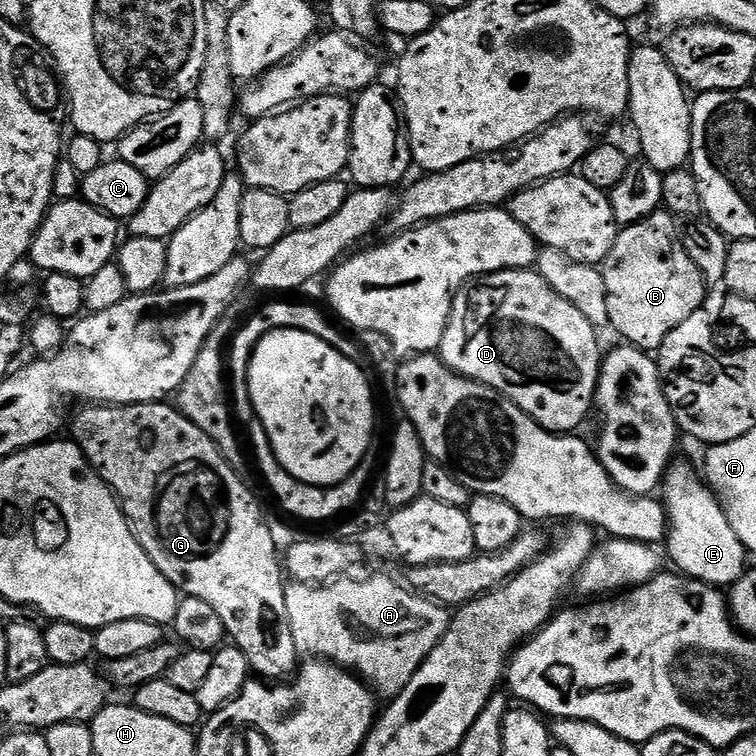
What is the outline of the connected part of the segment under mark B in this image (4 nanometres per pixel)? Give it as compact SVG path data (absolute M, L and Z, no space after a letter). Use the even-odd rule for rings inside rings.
M658 210L652 216L639 220L637 224L621 227L616 234L616 241L610 254L602 265L606 284L606 303L609 311L609 325L617 332L621 341L634 348L642 348L645 352L655 353L662 342L670 334L670 330L678 330L690 314L701 311L704 305L706 285L698 266L690 262L690 254L680 241L680 224L677 217L667 210Z

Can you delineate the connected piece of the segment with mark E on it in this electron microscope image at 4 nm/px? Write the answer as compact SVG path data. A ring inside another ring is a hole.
M673 462L669 464L662 481L662 503L668 515L668 556L673 560L677 573L689 576L691 580L701 580L704 584L713 586L731 586L738 577L743 576L750 560L742 542L738 542L738 534L734 534L734 526L730 526L728 515L724 513L723 503L715 491L702 479L701 473L695 472L688 464Z

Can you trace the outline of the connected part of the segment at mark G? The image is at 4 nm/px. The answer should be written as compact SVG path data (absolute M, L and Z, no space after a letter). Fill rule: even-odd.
M168 402L154 404L90 404L81 407L81 412L72 420L71 439L80 447L84 457L92 463L92 468L107 482L116 499L120 501L120 509L124 512L124 517L128 520L132 532L136 535L136 540L142 546L142 550L146 550L150 562L154 562L154 566L158 566L158 570L162 575L184 596L202 598L202 602L207 602L217 612L218 618L222 618L222 626L227 639L235 647L240 648L242 654L246 654L253 673L257 677L268 682L283 681L297 671L298 653L294 646L294 634L290 631L290 614L286 614L286 594L284 593L286 572L282 567L281 553L280 556L276 553L276 540L272 537L267 522L264 521L264 512L260 509L255 494L244 485L246 483L245 477L239 476L232 469L226 462L224 455L218 450L218 446L214 446L214 442L210 442L210 438L206 438L206 434L202 434L202 430L198 430L198 426L194 426L194 422L190 422L190 418L186 418L181 414L179 407L169 404Z

